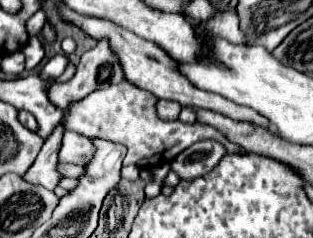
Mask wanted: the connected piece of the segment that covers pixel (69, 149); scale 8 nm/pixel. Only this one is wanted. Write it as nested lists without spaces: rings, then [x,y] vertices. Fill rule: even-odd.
[[[67,131],[63,135],[63,147],[61,147],[61,161],[63,163],[73,163],[73,165],[87,165],[91,161],[91,155],[95,153],[95,147],[91,143],[91,139],[75,133],[75,131]]]

